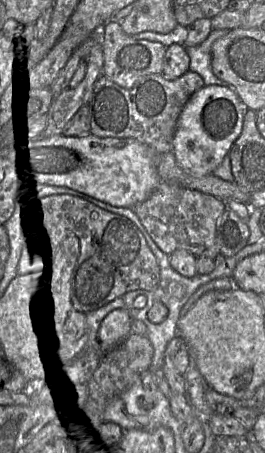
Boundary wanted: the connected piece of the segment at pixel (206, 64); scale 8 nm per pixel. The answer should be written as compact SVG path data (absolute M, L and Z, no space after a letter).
M212 29L207 39L198 46L185 46L190 57L189 70L198 73L205 85L219 85L234 88L225 81L217 78L212 71L212 44L229 33L229 29Z

